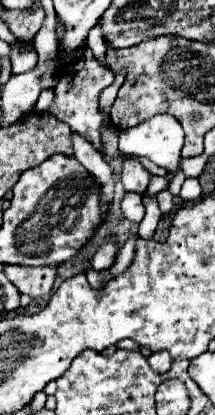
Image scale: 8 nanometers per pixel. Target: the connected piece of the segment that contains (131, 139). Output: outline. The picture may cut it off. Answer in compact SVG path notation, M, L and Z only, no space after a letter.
M156 115L118 134L118 148L124 155L146 157L164 167L170 175L176 175L180 169L182 145L184 131L180 121L172 115Z

